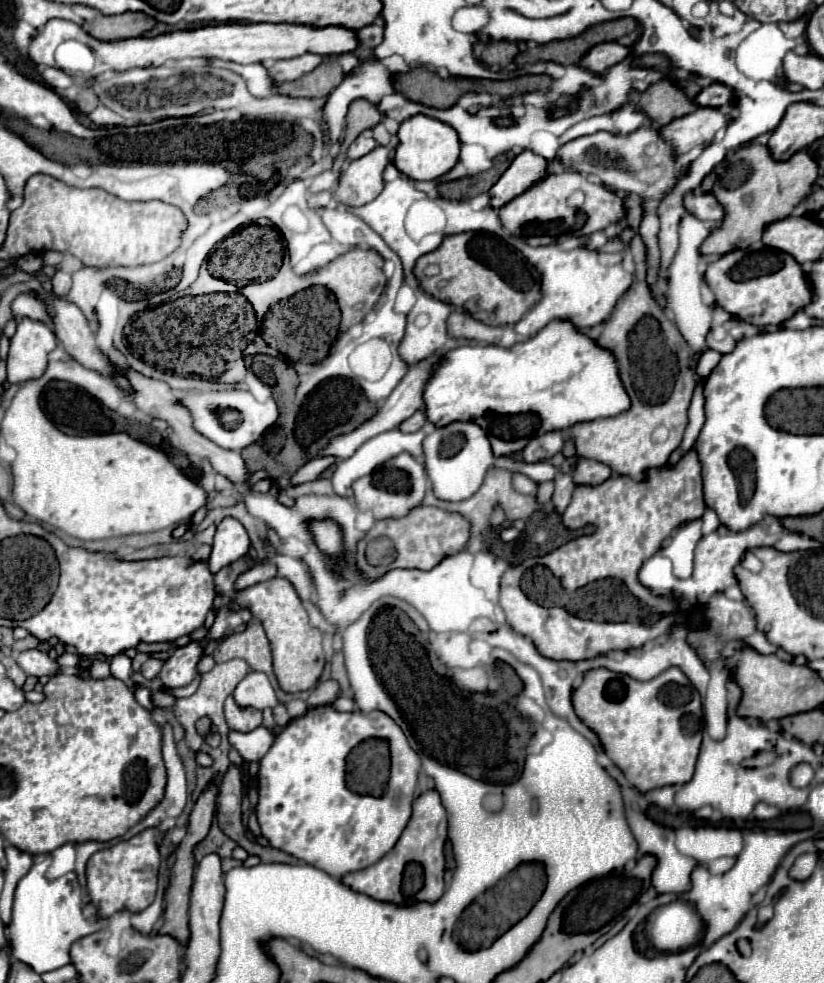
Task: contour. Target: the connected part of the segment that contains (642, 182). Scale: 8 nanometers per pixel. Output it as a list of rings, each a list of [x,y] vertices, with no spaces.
[[[640,126],[630,136],[614,136],[610,132],[596,132],[592,136],[576,138],[568,144],[564,144],[556,158],[556,168],[564,170],[576,170],[580,174],[594,174],[602,180],[602,184],[614,186],[620,192],[628,192],[634,196],[640,196],[644,202],[644,220],[640,224],[640,234],[644,238],[644,244],[648,246],[648,284],[654,286],[658,280],[658,216],[656,206],[658,202],[668,194],[668,190],[674,186],[678,176],[684,172],[684,168],[676,166],[676,158],[672,156],[670,146],[658,138],[658,128],[652,126]]]

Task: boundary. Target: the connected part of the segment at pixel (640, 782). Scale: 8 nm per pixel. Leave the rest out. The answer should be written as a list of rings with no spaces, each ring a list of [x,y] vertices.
[[[672,666],[648,682],[640,682],[630,676],[610,672],[606,668],[590,670],[584,674],[582,684],[572,690],[572,706],[576,716],[582,722],[586,722],[590,730],[596,732],[608,758],[624,772],[626,780],[642,794],[670,784],[686,784],[692,778],[698,748],[702,742],[704,718],[700,694],[680,668]]]

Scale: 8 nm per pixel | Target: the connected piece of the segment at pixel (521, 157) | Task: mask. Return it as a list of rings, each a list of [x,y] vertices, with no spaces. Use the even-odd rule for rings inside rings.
[[[522,152],[514,158],[510,168],[500,176],[500,180],[488,190],[490,206],[502,208],[512,198],[520,196],[524,190],[528,190],[532,184],[536,184],[540,178],[544,178],[550,172],[550,162],[534,152]]]

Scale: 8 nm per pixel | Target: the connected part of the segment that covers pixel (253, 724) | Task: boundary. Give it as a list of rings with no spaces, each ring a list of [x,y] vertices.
[[[232,696],[226,698],[224,702],[224,714],[230,730],[238,732],[252,732],[254,728],[262,726],[262,710],[256,708],[240,708]]]

